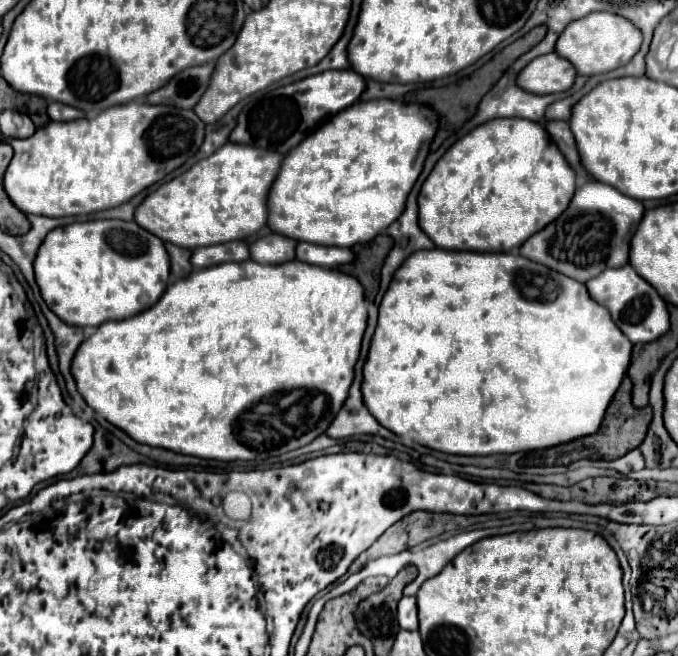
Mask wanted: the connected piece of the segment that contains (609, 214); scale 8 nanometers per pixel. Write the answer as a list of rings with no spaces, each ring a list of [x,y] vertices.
[[[591,180],[577,188],[569,208],[559,216],[559,220],[531,236],[519,250],[529,260],[535,260],[585,284],[603,270],[619,268],[629,262],[631,236],[637,230],[643,212],[645,208],[639,200],[623,196],[609,184]]]

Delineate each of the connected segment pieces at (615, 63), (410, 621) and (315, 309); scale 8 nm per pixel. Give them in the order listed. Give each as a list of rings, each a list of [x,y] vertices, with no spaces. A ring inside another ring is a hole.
[[[593,12],[583,20],[571,22],[563,30],[563,36],[559,38],[555,50],[563,54],[567,60],[571,60],[579,74],[593,76],[593,74],[611,72],[619,66],[625,66],[639,52],[641,42],[643,42],[641,30],[633,22],[611,12]]]
[[[403,596],[397,606],[397,621],[400,628],[405,630],[417,630],[417,600],[415,596]]]
[[[245,260],[243,264],[227,262],[227,264],[217,264],[215,268],[193,270],[187,276],[187,280],[179,280],[171,284],[167,292],[161,296],[161,300],[147,312],[141,312],[139,316],[121,322],[101,324],[97,332],[89,336],[89,340],[83,342],[83,348],[79,348],[79,352],[75,354],[75,364],[71,366],[71,370],[77,380],[77,388],[87,400],[87,404],[93,406],[97,414],[101,414],[111,424],[125,430],[133,440],[141,444],[159,446],[197,458],[223,460],[223,462],[257,460],[257,458],[281,456],[285,452],[307,446],[329,428],[329,422],[333,422],[337,412],[343,408],[349,394],[349,386],[355,378],[353,370],[359,360],[365,328],[367,328],[367,306],[365,306],[363,286],[359,284],[359,280],[355,280],[349,274],[305,264],[299,260],[283,262],[277,266],[259,264],[255,260]]]

